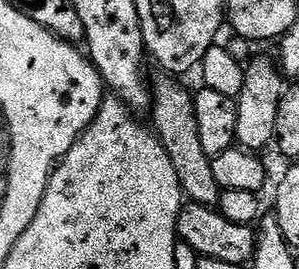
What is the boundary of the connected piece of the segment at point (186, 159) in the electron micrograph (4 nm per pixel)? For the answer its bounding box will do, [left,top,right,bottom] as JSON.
[148,75,223,206]

